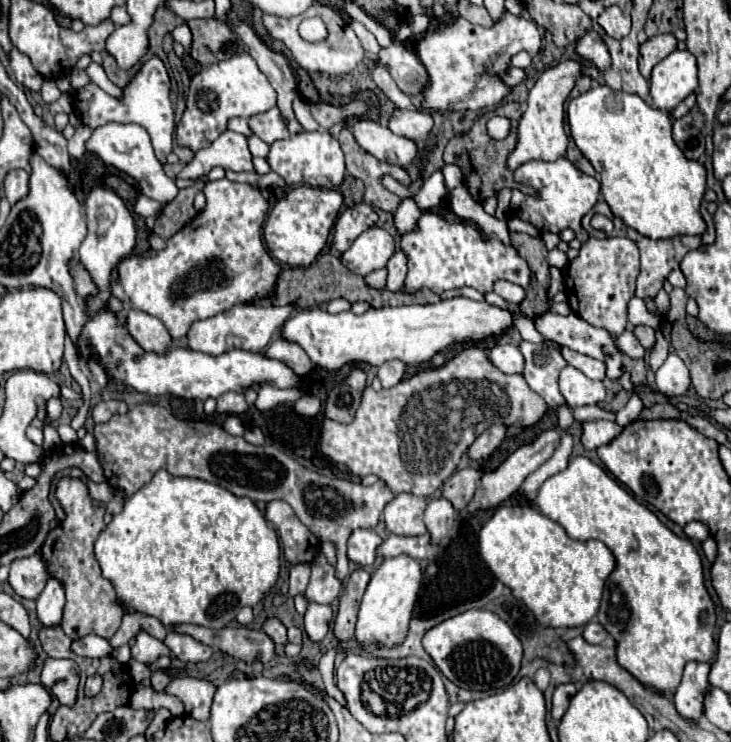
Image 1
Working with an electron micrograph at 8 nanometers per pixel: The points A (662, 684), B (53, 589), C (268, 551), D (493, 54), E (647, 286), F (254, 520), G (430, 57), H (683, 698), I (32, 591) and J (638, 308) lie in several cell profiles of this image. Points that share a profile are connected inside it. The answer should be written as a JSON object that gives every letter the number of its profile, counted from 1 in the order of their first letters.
{"A":1,"B":2,"C":3,"D":4,"E":5,"F":3,"G":4,"H":6,"I":7,"J":8}

